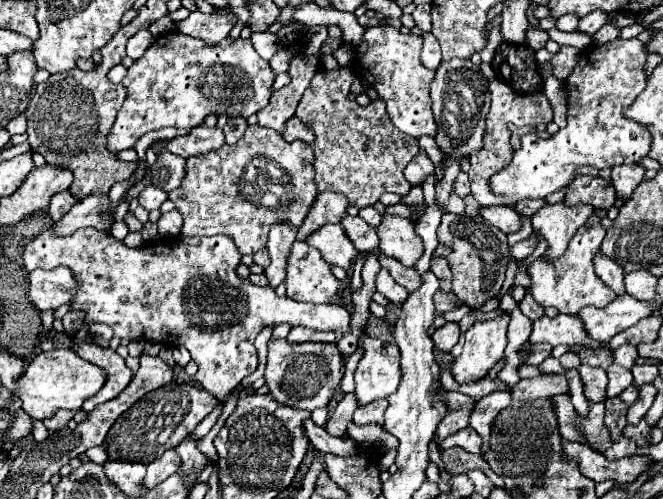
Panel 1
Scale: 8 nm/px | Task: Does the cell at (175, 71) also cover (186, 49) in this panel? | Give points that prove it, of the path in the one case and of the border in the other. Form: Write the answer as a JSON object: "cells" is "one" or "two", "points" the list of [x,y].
{"cells":"one","points":[[178,59]]}

